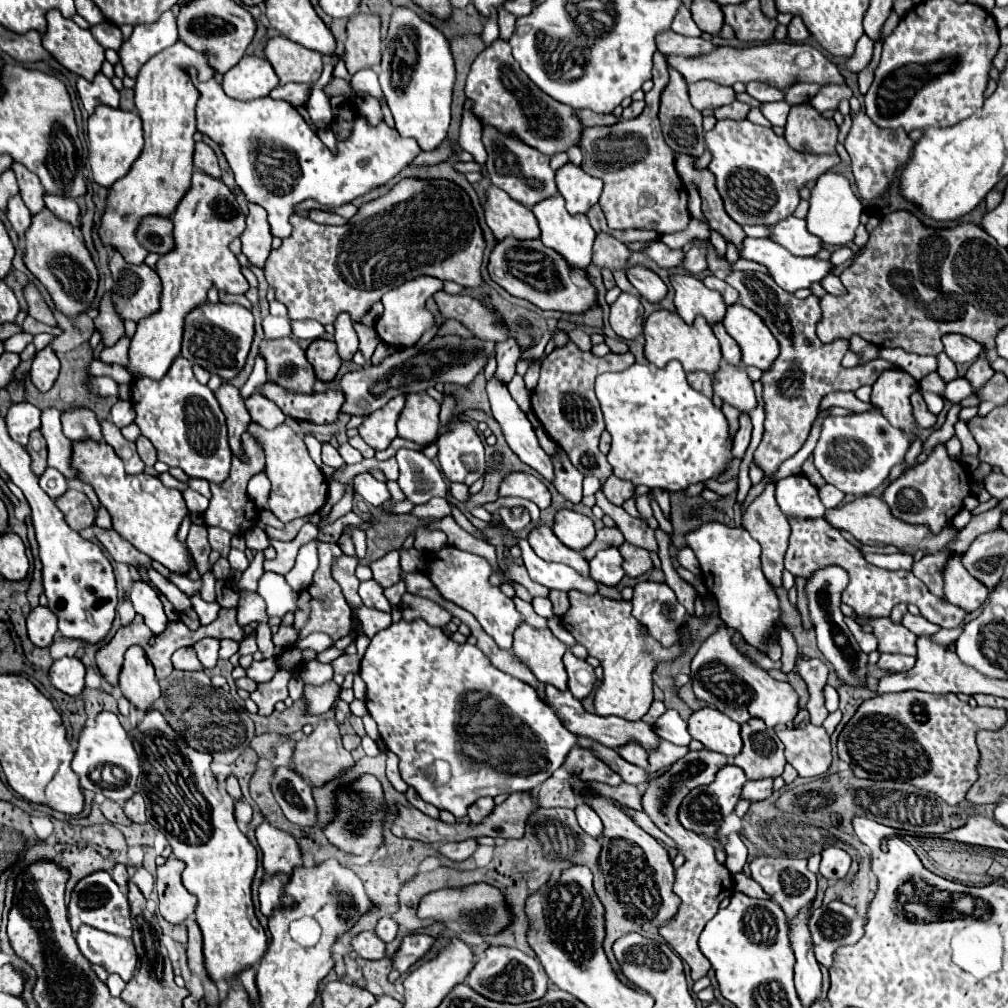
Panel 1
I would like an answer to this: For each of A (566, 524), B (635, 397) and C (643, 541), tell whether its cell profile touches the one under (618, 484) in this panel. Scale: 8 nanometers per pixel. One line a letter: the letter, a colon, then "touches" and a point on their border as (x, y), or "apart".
A: apart
B: touches (624, 479)
C: touches (608, 499)

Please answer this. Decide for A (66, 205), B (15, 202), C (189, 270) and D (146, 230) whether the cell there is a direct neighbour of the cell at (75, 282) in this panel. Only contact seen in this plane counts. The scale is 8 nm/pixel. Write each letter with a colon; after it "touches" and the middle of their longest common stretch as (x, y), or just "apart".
A: touches (61, 218)
B: touches (27, 226)
C: apart
D: apart

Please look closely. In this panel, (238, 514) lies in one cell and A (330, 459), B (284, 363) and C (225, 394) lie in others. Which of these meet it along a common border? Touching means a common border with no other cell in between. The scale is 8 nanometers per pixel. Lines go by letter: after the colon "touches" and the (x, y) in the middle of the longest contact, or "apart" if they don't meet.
A: apart
B: apart
C: touches (243, 450)

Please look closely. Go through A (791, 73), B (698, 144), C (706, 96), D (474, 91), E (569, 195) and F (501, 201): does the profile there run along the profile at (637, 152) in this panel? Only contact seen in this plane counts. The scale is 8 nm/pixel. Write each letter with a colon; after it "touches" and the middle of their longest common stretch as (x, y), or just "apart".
A: touches (665, 62)
B: touches (658, 115)
C: apart
D: touches (581, 136)
E: touches (596, 178)
F: apart

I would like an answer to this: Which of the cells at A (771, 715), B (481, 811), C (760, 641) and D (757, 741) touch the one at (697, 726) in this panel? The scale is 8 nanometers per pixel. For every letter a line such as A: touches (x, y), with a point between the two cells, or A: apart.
A: touches (724, 714)
B: apart
C: apart
D: touches (742, 742)

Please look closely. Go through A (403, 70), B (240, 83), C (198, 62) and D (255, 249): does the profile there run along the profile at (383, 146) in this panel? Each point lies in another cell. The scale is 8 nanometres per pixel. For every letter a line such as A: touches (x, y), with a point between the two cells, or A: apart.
A: touches (409, 137)
B: touches (237, 98)
C: touches (196, 88)
D: touches (265, 216)

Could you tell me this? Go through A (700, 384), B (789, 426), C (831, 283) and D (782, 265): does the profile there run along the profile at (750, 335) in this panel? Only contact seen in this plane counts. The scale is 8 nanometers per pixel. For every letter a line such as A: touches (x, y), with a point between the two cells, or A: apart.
A: apart
B: touches (768, 330)
C: apart
D: apart

